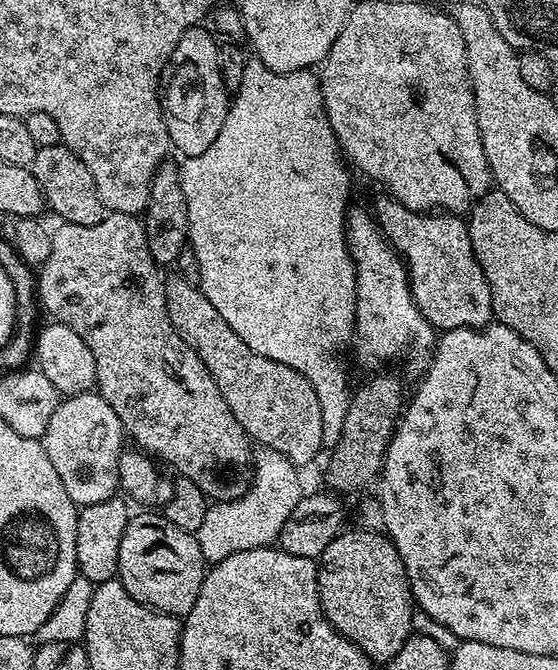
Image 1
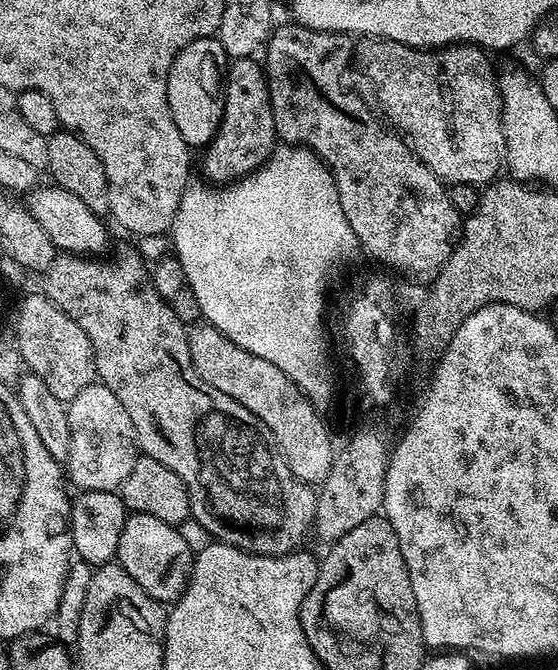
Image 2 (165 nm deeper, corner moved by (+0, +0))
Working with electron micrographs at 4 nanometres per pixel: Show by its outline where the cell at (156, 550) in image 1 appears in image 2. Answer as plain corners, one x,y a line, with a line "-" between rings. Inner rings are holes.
134,512
122,526
122,538
118,538
116,560
138,582
138,586
150,598
161,604
171,605
184,592
188,585
188,576
192,572
194,553
186,546
179,527
175,524
161,522
145,512

